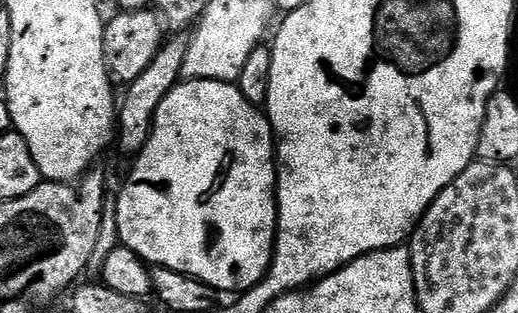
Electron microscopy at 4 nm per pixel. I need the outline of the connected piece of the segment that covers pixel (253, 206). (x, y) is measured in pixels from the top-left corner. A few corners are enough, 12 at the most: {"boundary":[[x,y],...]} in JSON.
{"boundary":[[184,80],[115,197],[149,266],[221,294],[276,249],[272,123]]}

